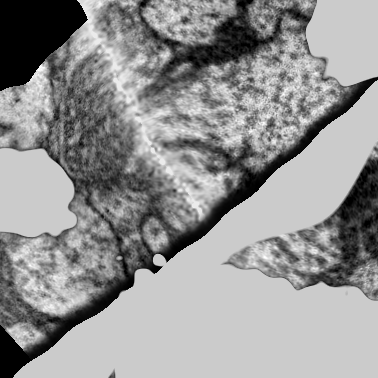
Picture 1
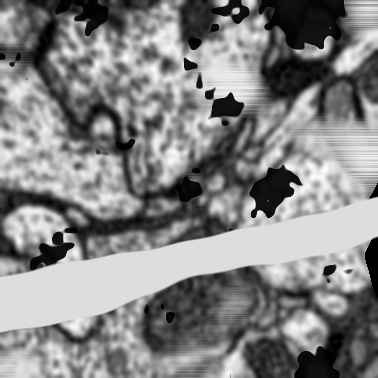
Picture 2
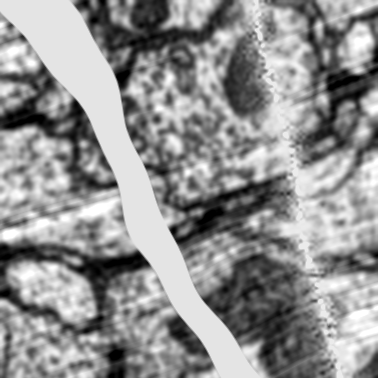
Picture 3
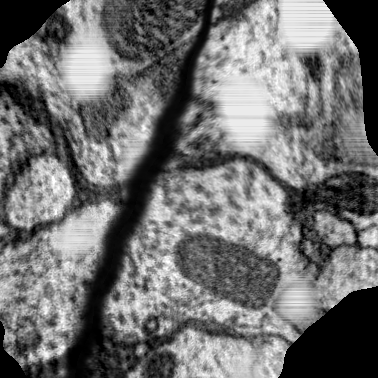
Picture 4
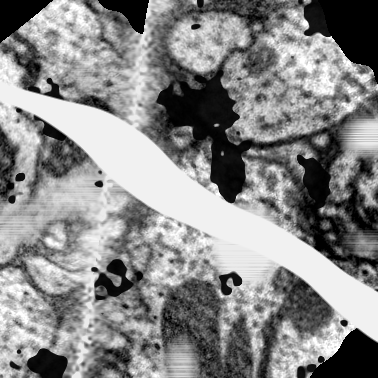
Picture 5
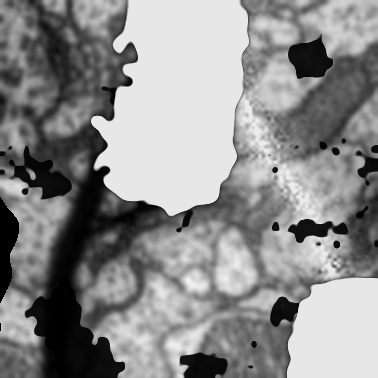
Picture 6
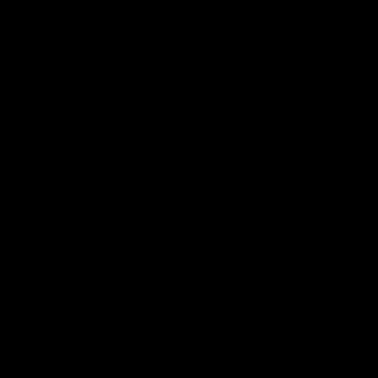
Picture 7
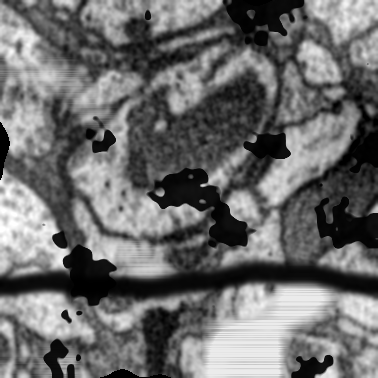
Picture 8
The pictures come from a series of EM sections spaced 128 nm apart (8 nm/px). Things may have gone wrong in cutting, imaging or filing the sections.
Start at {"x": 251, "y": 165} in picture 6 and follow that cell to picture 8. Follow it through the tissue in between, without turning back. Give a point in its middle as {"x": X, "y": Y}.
{"x": 241, "y": 212}

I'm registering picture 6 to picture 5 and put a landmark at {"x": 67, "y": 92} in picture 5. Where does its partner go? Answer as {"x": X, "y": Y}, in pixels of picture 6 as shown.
{"x": 139, "y": 359}

